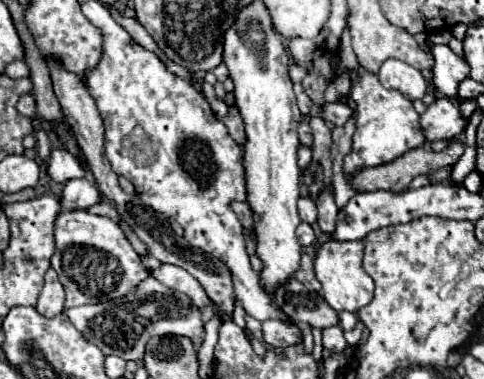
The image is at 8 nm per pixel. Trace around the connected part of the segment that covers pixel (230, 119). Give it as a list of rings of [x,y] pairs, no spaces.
[[[236,105],[228,107],[228,115],[226,115],[222,121],[226,123],[230,137],[232,137],[236,143],[244,145],[244,141],[246,141],[246,133],[244,133],[244,123],[242,123],[242,117],[240,117]]]

